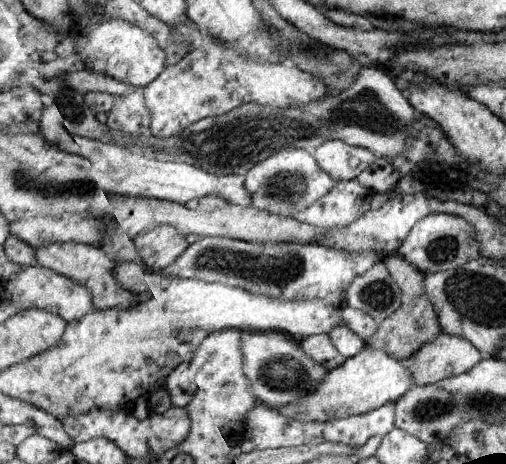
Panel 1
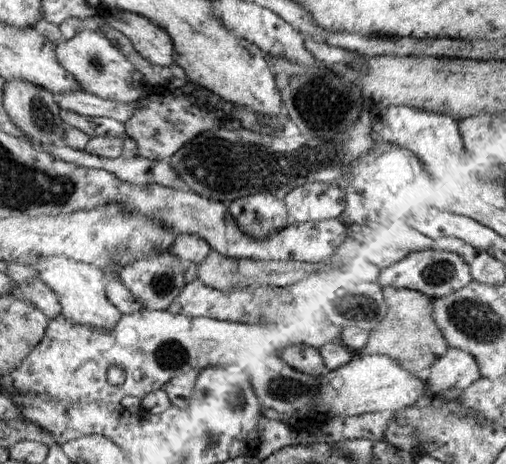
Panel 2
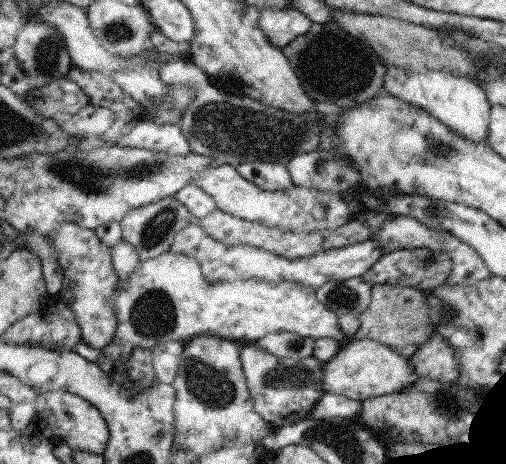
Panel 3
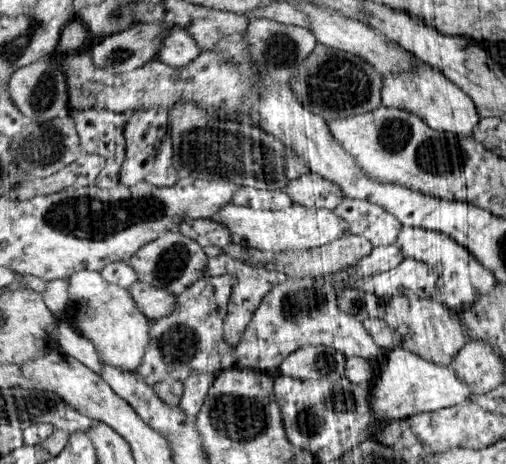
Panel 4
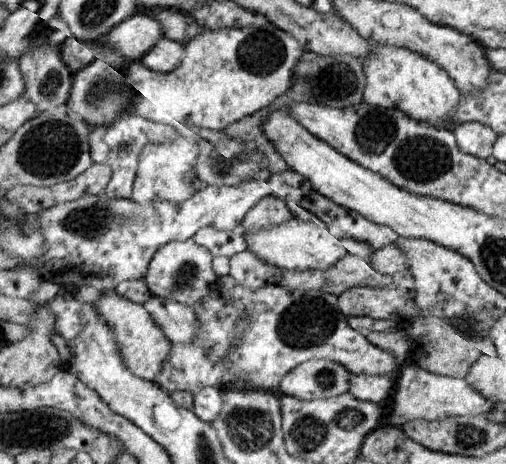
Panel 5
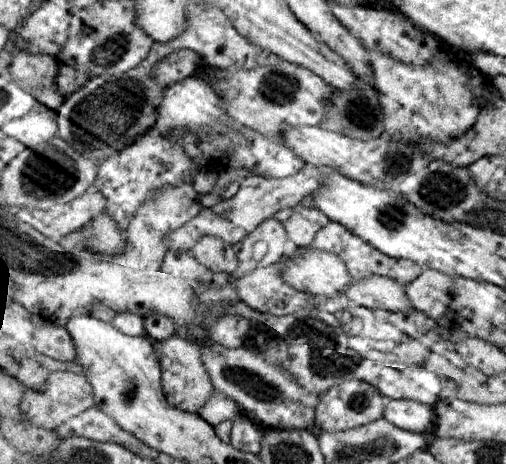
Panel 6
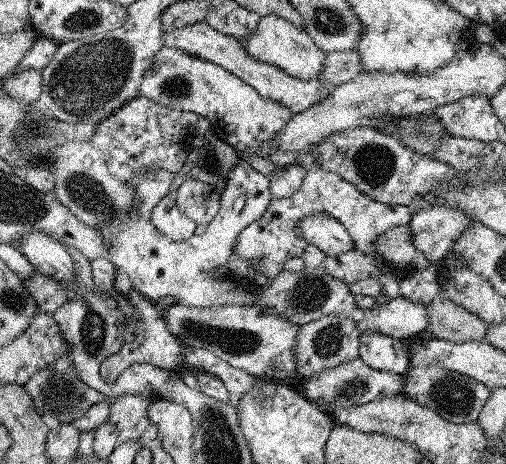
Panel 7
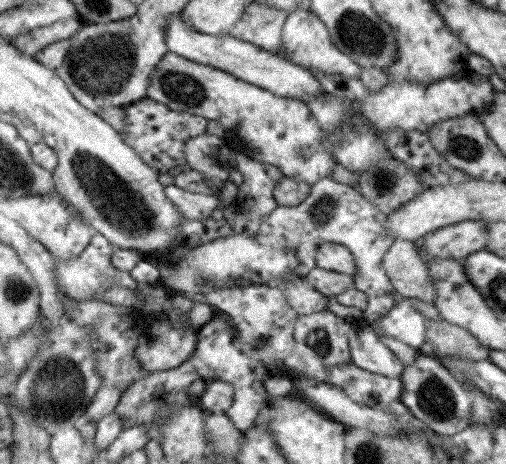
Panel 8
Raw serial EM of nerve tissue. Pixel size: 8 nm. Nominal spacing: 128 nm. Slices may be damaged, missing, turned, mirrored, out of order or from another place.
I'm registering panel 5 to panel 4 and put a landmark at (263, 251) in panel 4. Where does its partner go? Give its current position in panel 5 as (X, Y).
(266, 264)

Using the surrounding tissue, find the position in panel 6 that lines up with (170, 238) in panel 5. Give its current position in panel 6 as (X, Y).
(170, 259)

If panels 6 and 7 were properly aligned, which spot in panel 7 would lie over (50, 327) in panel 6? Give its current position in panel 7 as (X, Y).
(19, 270)

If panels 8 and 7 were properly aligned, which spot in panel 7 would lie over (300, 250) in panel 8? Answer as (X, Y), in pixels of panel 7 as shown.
(304, 243)

